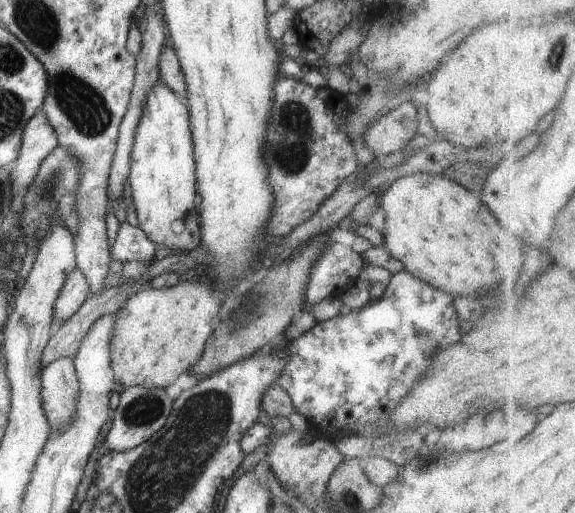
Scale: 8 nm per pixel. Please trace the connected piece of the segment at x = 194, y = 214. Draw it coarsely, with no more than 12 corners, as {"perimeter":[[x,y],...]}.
{"perimeter":[[158,78],[128,176],[138,227],[201,245],[188,108]]}

